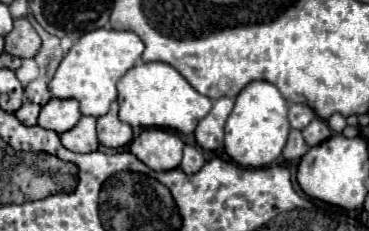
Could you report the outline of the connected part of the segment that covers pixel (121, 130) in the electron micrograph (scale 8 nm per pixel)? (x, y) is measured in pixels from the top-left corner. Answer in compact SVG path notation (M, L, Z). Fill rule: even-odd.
M112 102L108 114L98 118L98 140L108 148L122 148L132 142L132 128L118 120L118 104Z

